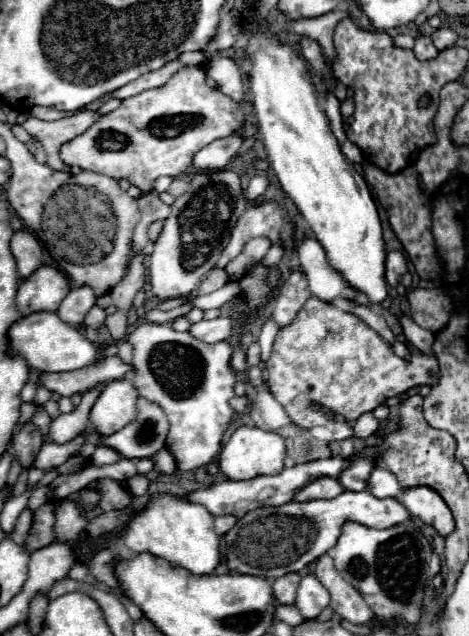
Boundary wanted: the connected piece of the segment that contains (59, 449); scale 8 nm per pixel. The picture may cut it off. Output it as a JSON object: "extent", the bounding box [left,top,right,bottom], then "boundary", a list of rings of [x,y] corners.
{"extent":[33,436,85,470],"boundary":[[[77,436],[75,440],[71,440],[67,444],[51,444],[51,442],[43,444],[33,466],[39,470],[53,470],[53,468],[65,464],[71,456],[75,456],[81,450],[83,440],[85,440],[85,436]]]}

